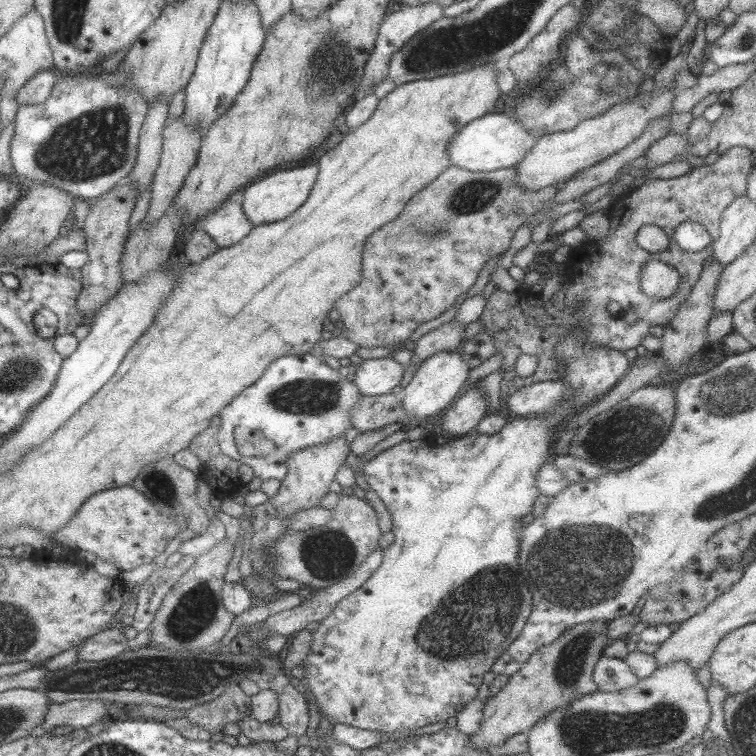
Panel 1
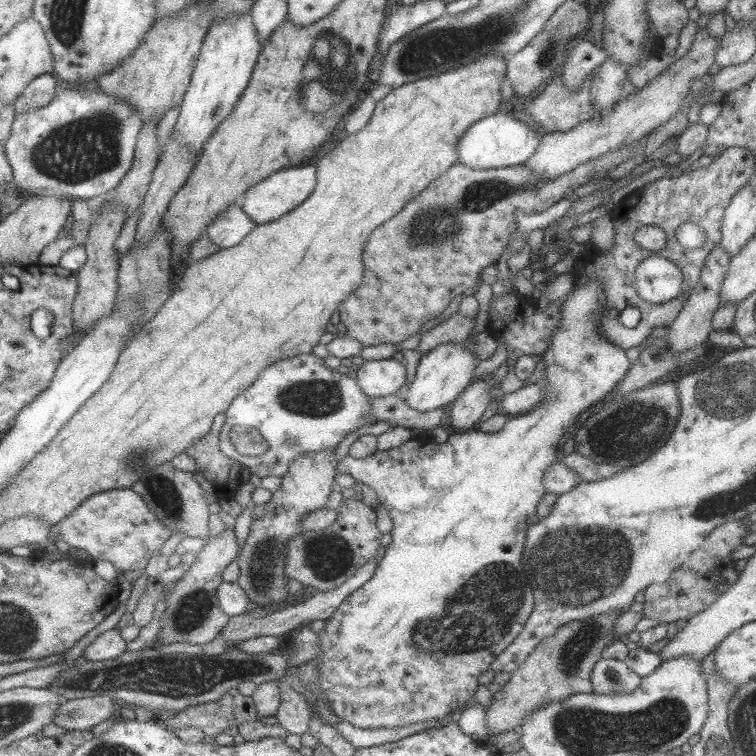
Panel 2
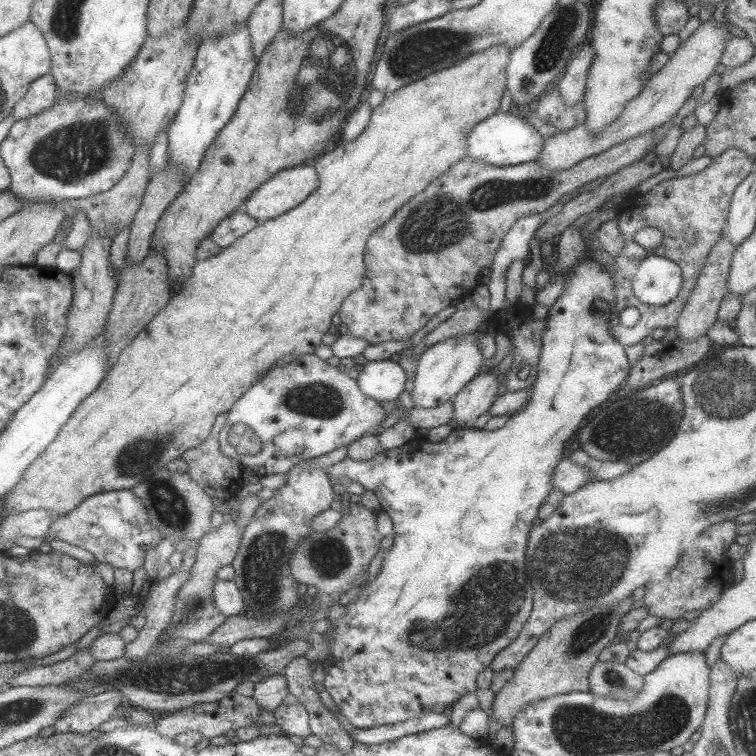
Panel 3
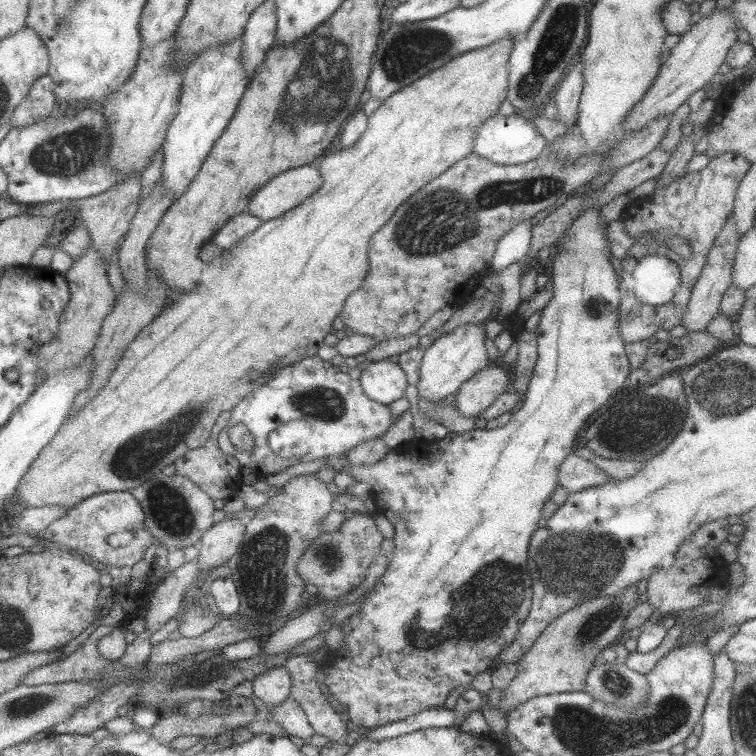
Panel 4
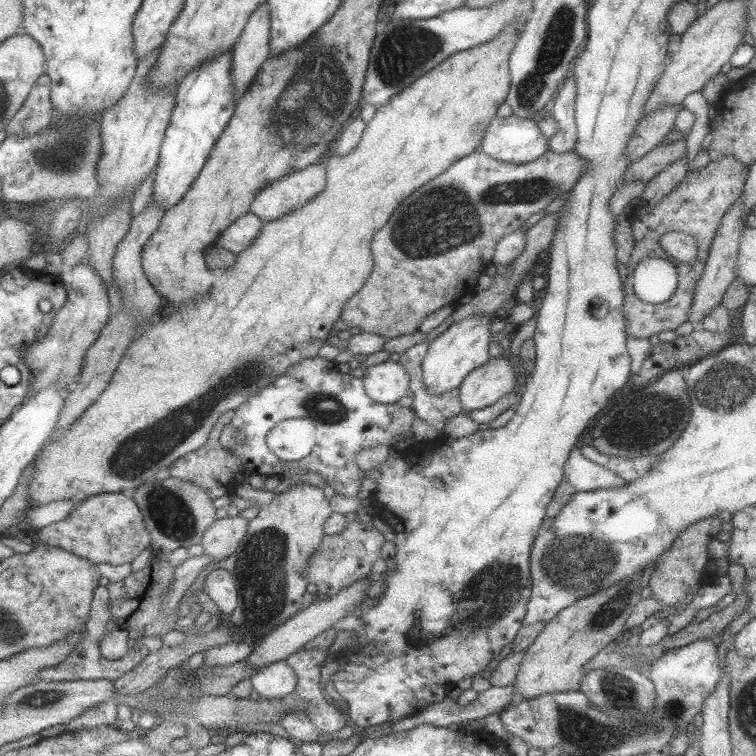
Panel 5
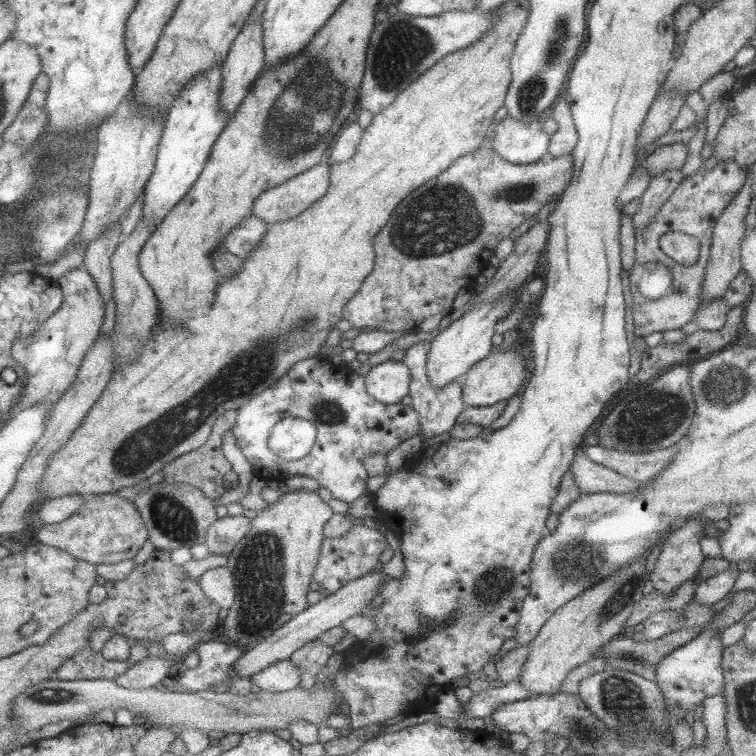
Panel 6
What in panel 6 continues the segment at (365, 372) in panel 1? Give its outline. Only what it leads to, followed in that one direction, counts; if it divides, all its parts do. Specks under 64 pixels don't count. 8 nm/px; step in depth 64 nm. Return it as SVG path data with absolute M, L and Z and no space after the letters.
M390 359L386 363L373 366L366 378L368 391L380 402L398 404L411 395L414 375L411 366L403 361Z

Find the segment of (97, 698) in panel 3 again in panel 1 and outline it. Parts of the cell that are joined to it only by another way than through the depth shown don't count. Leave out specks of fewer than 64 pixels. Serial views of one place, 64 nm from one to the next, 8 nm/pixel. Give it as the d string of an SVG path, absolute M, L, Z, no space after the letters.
M70 700L65 703L52 703L48 720L39 728L32 730L32 736L50 735L58 726L70 726L72 729L88 728L108 716L106 700Z

